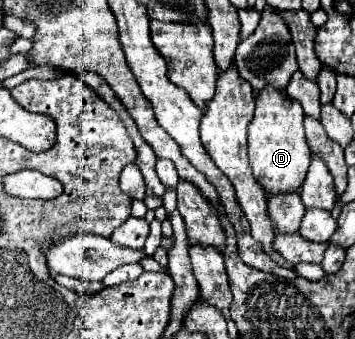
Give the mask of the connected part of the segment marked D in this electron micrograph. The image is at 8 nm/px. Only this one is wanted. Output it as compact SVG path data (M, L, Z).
M263 90L257 96L255 116L249 124L249 164L253 176L259 180L263 190L271 194L297 192L305 182L307 168L311 164L311 150L305 142L303 132L303 108L297 102L291 102L279 90Z

